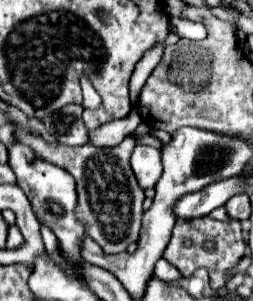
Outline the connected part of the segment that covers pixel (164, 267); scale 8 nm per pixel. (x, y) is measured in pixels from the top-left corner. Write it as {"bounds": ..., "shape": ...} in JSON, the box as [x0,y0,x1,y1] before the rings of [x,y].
{"bounds":[156,259,180,282],"shape":[[[160,259],[160,261],[156,263],[156,277],[166,282],[172,282],[180,279],[180,273],[178,273],[176,267],[172,267],[166,259]]]}

